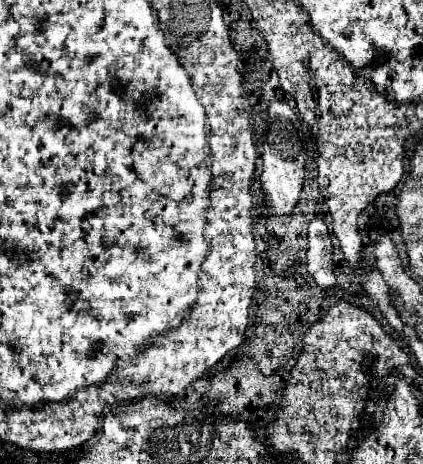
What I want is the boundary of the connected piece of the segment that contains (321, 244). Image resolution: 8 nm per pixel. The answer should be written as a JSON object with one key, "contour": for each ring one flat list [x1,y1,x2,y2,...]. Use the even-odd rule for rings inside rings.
{"contour":[[313,218,309,222,309,248,307,248,307,272,315,278,321,288,331,288,335,280,335,264,333,264,333,244,329,236,329,228,323,218]]}

